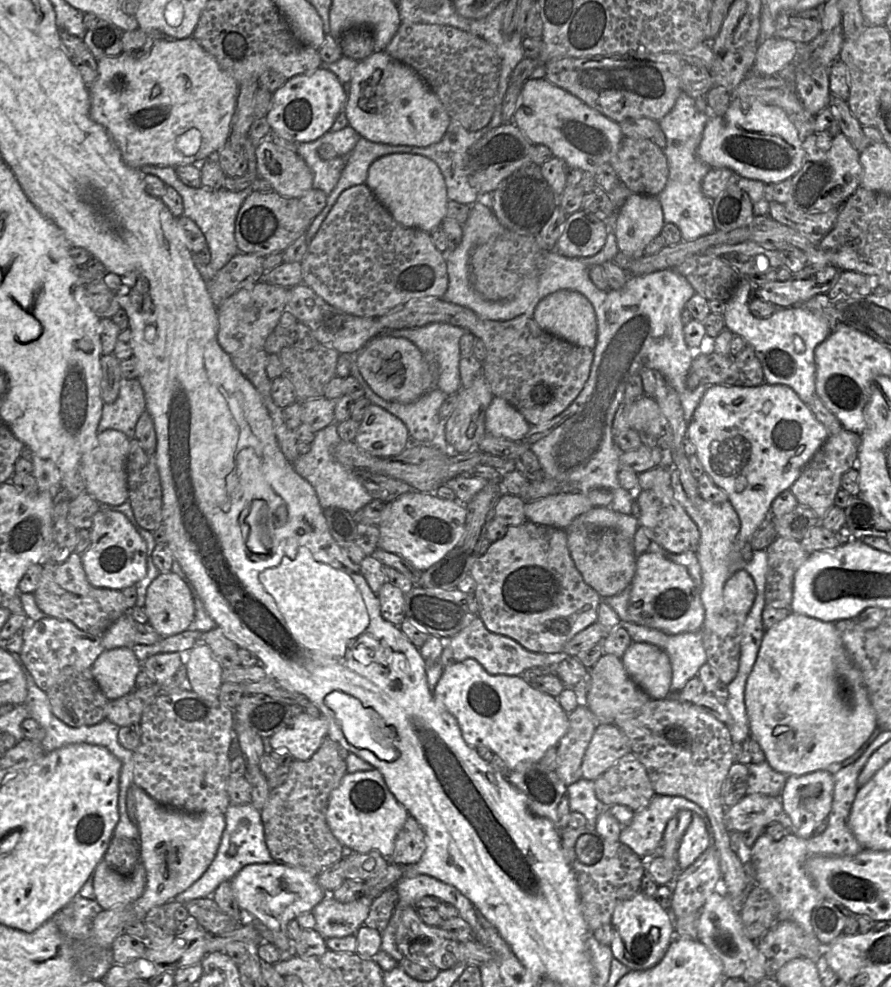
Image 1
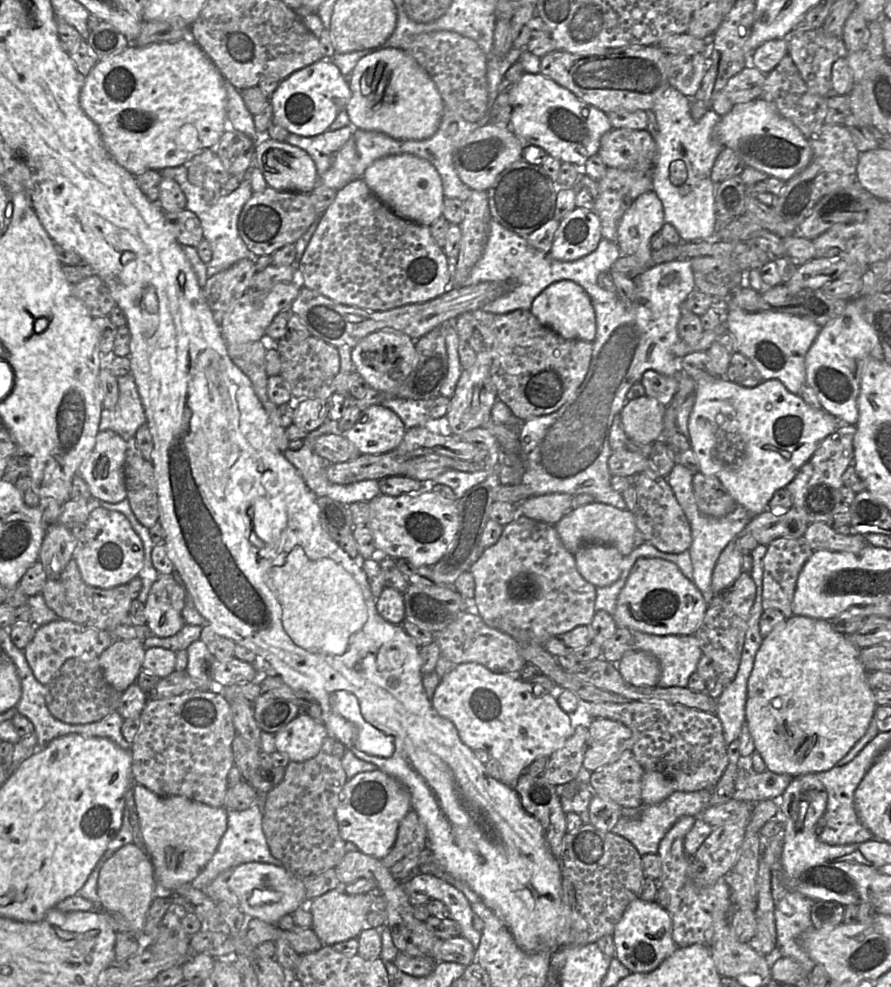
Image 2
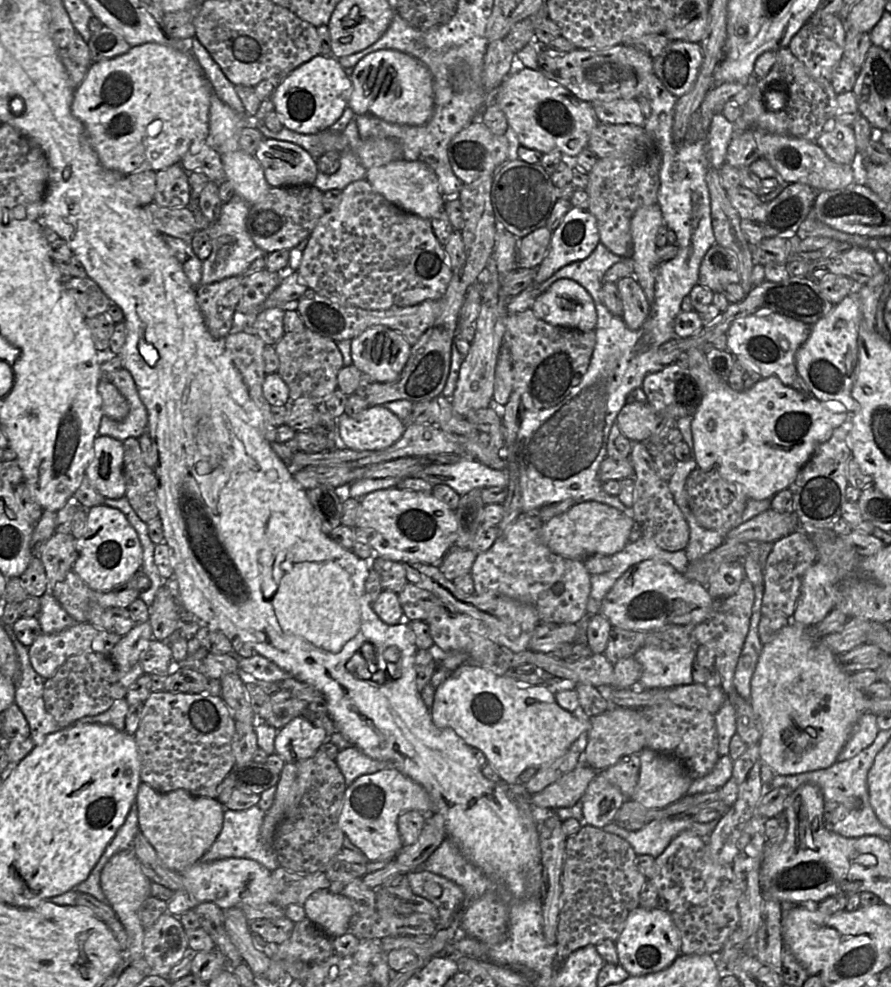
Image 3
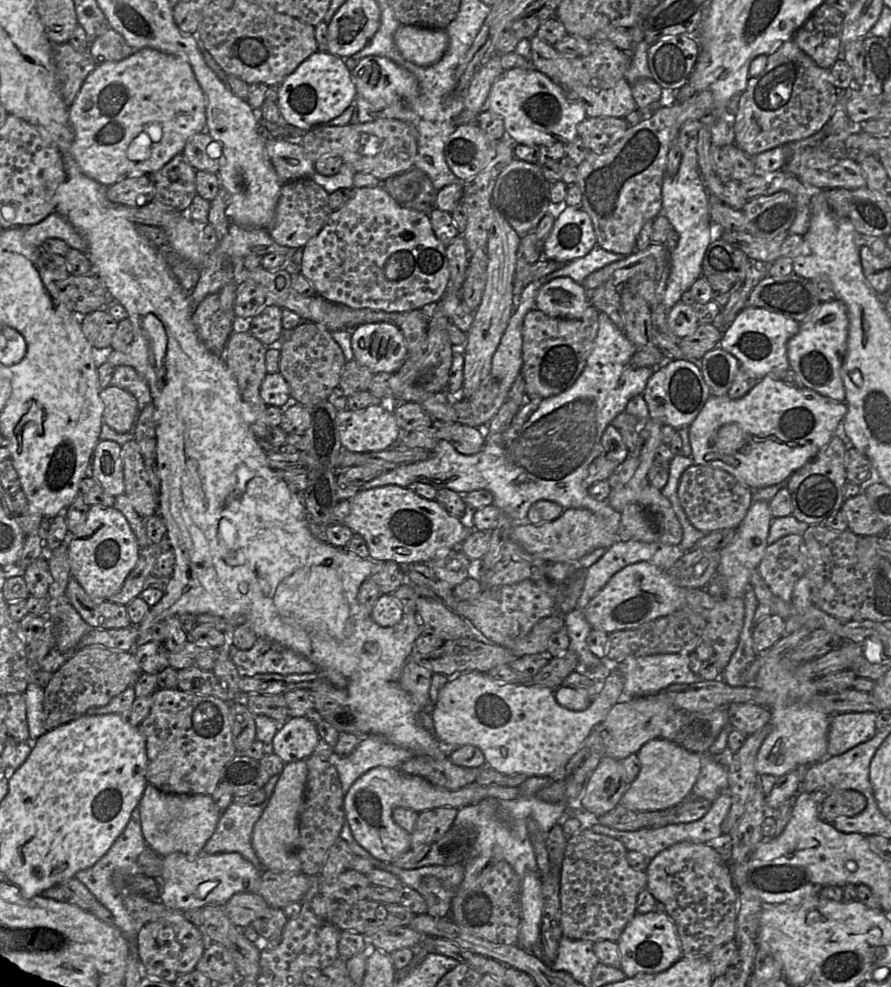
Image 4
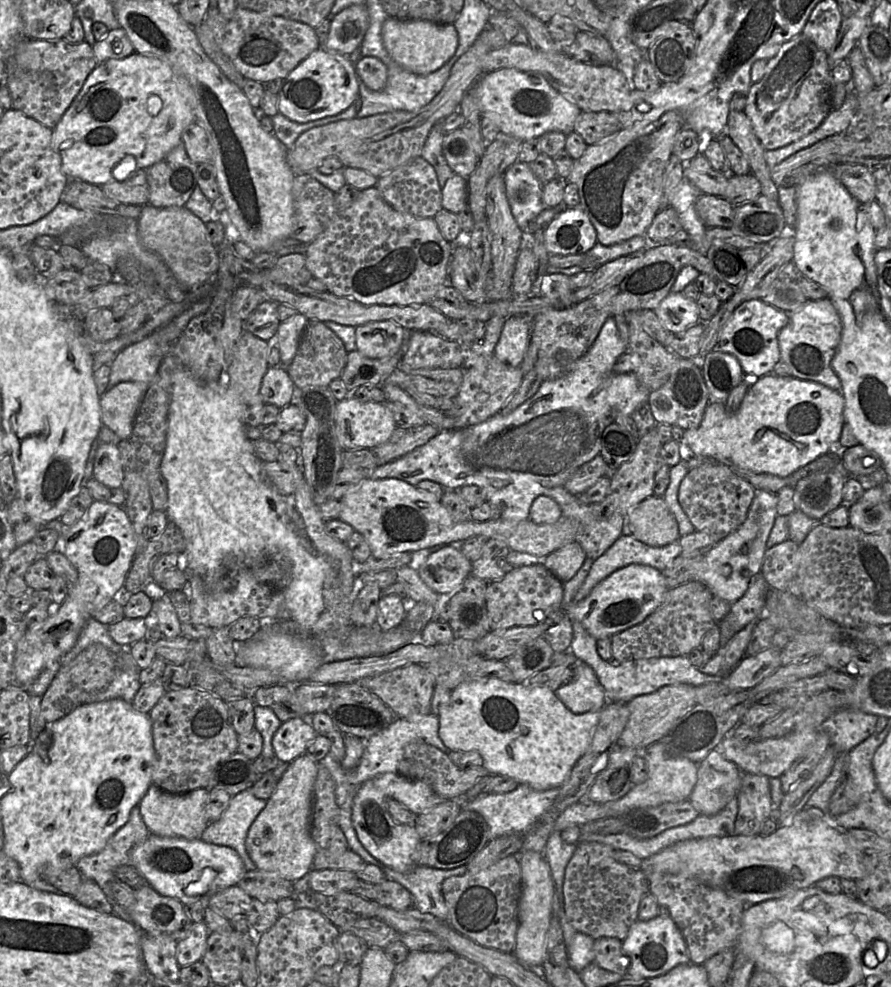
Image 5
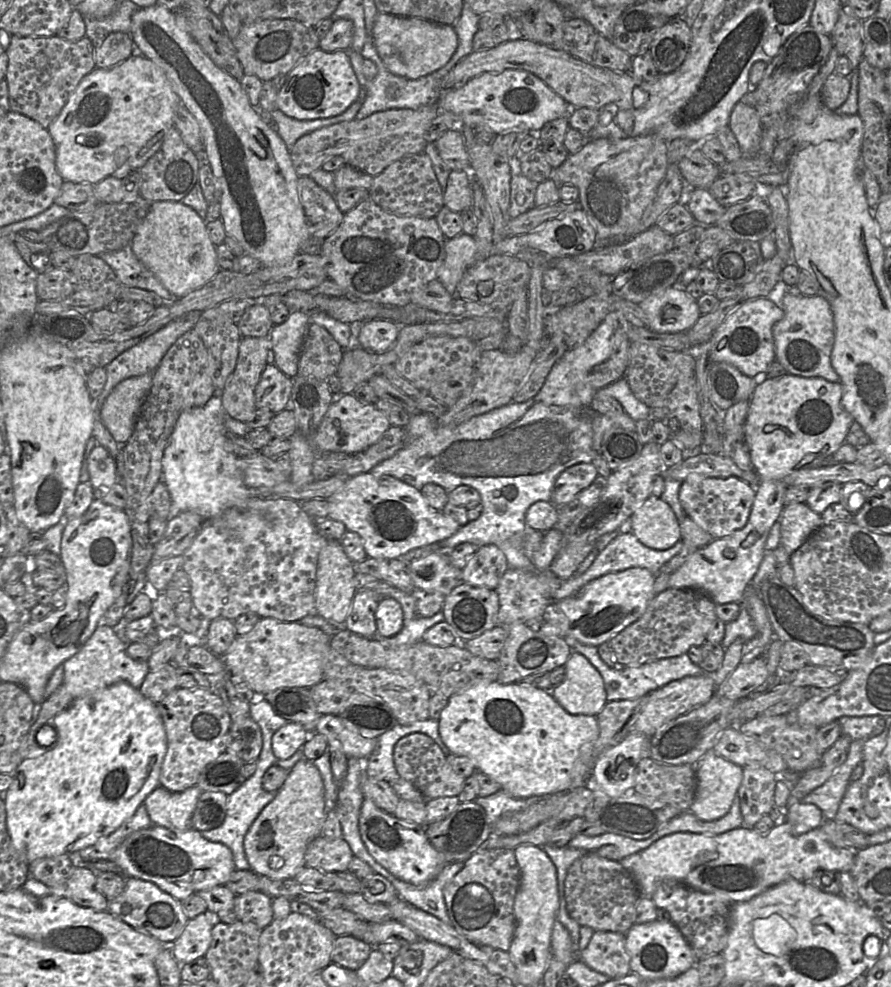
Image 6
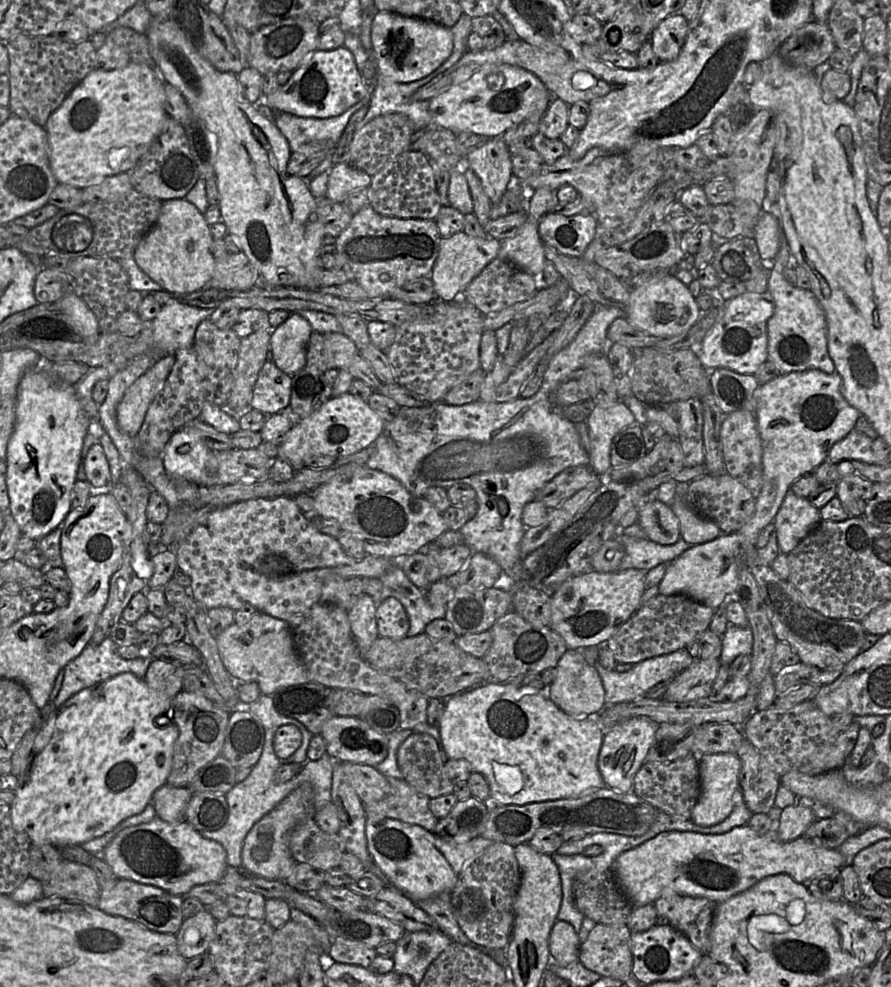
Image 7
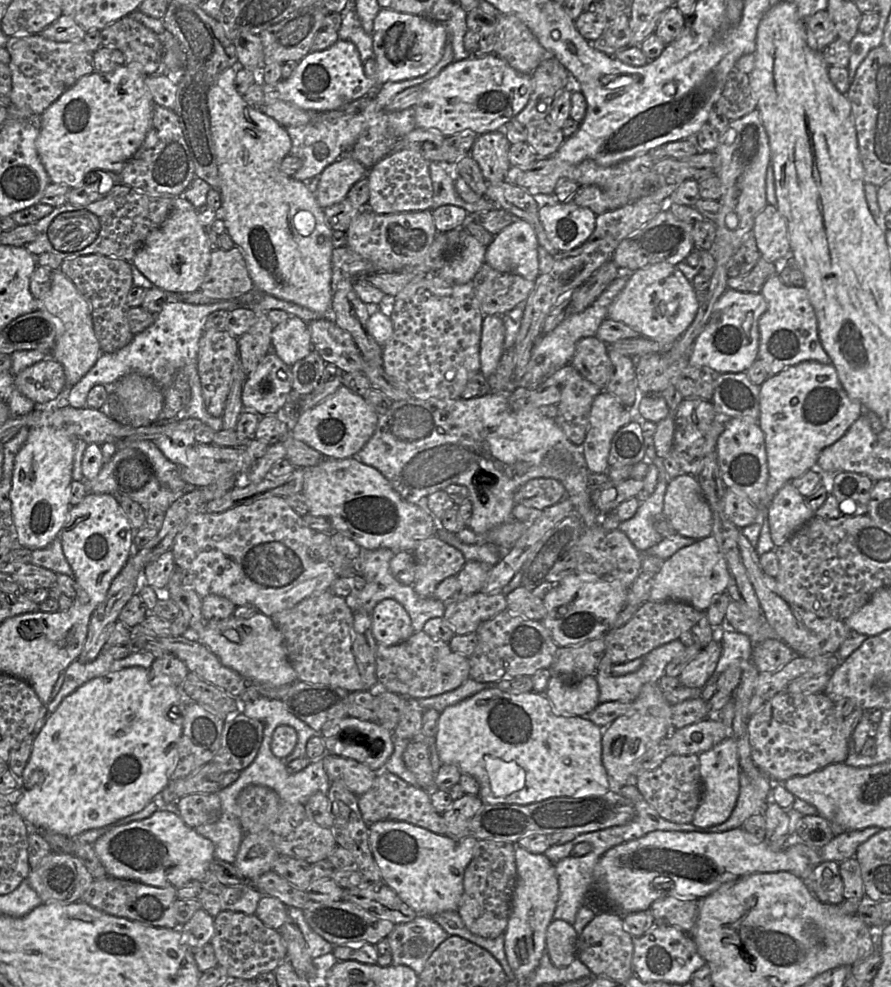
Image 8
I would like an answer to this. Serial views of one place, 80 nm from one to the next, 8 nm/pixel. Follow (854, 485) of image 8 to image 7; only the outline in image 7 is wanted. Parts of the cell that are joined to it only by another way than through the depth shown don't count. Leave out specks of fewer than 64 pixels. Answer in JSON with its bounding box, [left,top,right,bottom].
[837,475,873,517]

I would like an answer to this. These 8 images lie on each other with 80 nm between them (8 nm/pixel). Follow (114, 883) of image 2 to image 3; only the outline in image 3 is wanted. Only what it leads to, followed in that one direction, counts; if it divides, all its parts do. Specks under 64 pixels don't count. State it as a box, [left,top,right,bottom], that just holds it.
[100,847,151,961]

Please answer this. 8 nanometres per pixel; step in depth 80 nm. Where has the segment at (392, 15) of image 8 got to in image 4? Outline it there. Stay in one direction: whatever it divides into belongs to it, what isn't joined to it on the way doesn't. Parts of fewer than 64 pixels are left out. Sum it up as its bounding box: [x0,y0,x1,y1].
[394,25,449,66]

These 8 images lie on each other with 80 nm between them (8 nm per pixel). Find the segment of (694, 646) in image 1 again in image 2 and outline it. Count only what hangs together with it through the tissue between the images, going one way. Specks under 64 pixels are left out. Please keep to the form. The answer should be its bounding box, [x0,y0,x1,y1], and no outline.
[632,631,703,687]

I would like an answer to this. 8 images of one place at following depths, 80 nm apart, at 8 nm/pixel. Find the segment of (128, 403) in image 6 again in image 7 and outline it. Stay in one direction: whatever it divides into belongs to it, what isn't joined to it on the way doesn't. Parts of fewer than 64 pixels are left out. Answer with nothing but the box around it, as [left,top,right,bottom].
[116,355,174,436]

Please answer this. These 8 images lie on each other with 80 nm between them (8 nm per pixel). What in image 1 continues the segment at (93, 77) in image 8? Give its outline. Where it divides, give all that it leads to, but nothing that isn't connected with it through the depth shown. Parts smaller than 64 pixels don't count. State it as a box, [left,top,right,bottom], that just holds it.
[88,36,239,169]

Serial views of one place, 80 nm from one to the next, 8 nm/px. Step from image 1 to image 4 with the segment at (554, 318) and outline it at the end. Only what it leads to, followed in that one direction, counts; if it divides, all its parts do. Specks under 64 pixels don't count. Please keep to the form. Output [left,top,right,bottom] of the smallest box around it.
[535,277,591,318]

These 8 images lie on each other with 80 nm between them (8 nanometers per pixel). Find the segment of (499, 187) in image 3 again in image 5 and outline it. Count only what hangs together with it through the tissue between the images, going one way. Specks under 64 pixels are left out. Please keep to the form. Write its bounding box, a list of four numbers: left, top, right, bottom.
[503,161,545,234]

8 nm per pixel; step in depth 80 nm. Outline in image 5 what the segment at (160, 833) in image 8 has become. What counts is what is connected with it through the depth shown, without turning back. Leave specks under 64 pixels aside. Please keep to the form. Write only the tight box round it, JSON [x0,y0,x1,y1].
[129,834,247,905]

